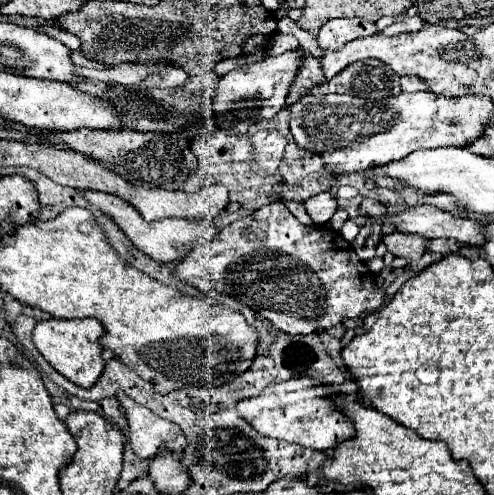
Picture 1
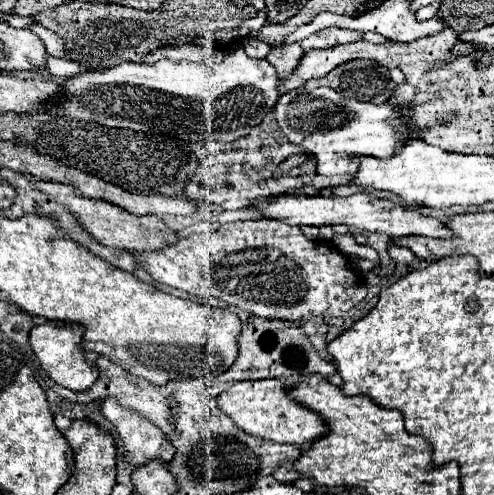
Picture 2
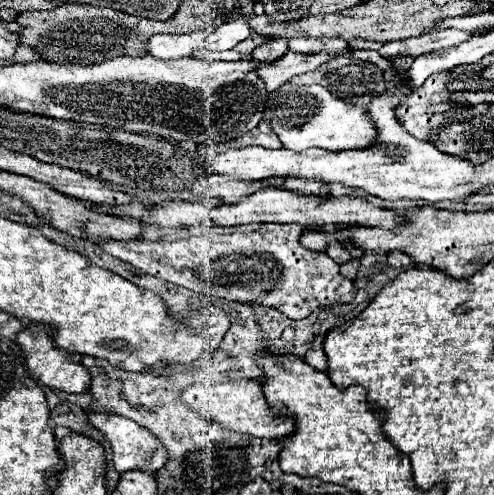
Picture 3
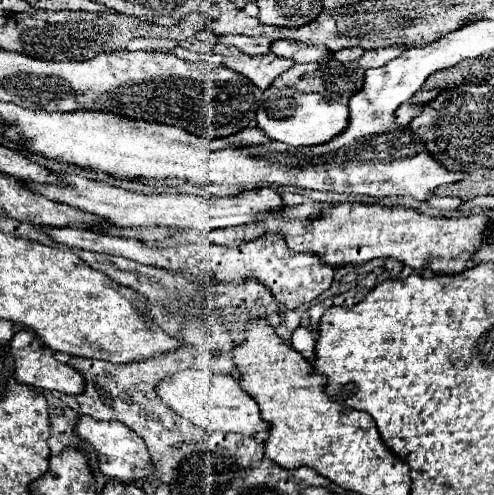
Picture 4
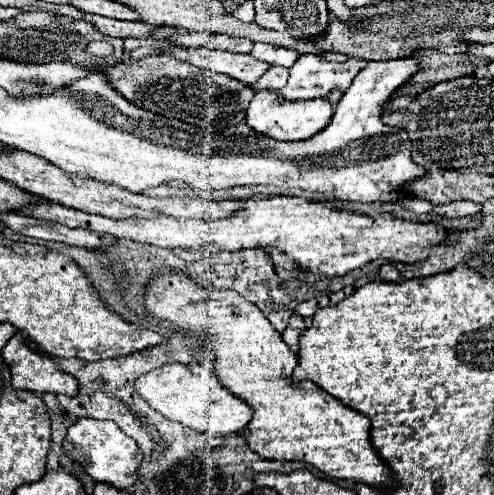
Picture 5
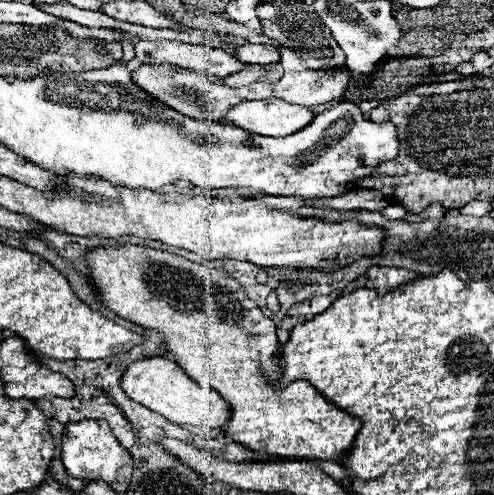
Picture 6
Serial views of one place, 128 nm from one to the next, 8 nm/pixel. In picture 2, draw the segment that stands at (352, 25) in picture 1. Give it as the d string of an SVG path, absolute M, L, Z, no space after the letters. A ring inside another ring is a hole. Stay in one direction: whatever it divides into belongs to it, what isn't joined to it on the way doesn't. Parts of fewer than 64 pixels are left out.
M324 28L300 42L304 50L312 48L332 48L336 44L348 44L348 42L358 42L362 38L362 32L352 32L352 30L342 30L342 28Z

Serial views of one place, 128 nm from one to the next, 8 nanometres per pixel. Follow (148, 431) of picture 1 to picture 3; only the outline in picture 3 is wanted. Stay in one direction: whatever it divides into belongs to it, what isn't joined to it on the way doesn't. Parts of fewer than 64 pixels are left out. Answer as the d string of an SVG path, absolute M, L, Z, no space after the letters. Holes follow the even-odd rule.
M90 414L90 424L104 434L104 438L110 442L112 448L112 462L114 470L124 474L128 470L140 470L146 474L156 474L168 460L168 454L164 452L162 444L156 442L154 436L136 422L122 418L122 416L102 416L102 414Z

